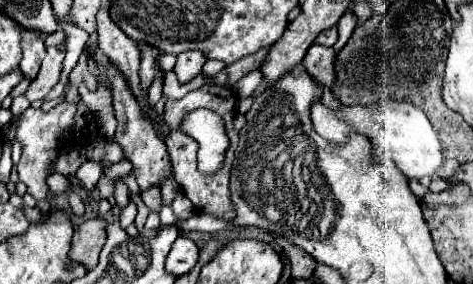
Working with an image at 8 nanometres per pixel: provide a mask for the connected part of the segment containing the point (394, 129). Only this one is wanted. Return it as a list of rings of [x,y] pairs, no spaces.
[[[381,101],[365,107],[353,105],[343,107],[341,111],[331,111],[323,103],[315,103],[311,107],[311,121],[315,131],[333,143],[345,143],[347,135],[353,131],[367,135],[373,141],[375,159],[377,161],[391,159],[407,179],[411,177],[435,179],[439,177],[437,169],[441,169],[445,163],[443,145],[439,141],[439,135],[431,127],[427,115],[423,113],[423,109],[407,101]]]

